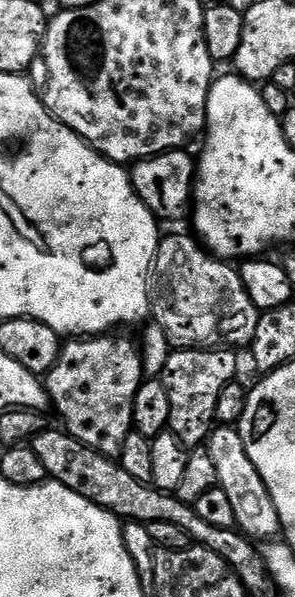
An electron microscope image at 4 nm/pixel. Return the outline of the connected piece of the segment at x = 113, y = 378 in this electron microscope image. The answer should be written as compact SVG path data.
M111 333L80 336L61 345L60 355L43 379L51 409L60 413L63 429L82 444L109 456L119 455L126 436L134 429L134 396L145 382L144 356L132 338L112 338Z

